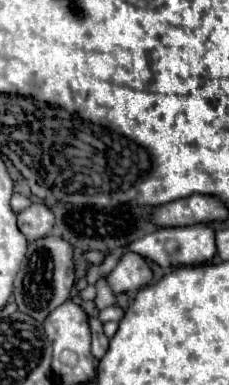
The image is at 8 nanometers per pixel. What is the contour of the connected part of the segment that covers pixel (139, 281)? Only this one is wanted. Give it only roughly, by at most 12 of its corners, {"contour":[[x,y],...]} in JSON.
{"contour":[[128,252],[110,272],[116,294],[140,290],[152,282],[142,256]]}

